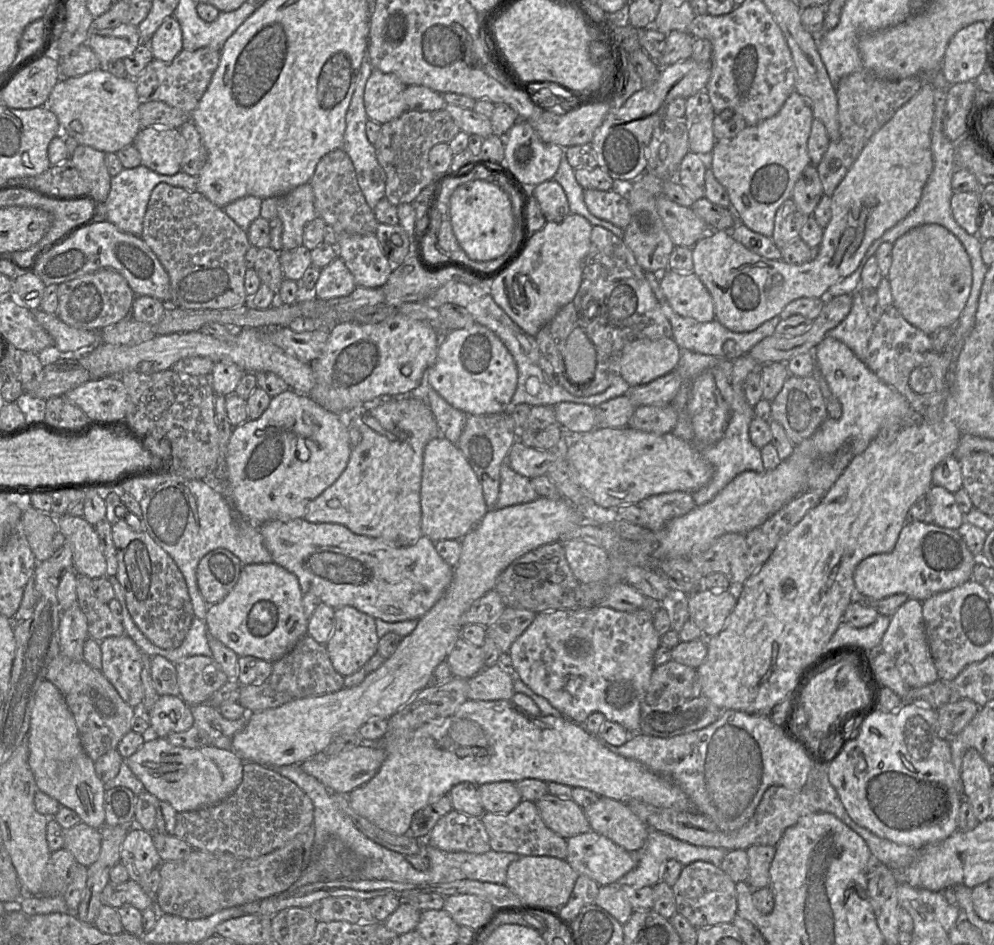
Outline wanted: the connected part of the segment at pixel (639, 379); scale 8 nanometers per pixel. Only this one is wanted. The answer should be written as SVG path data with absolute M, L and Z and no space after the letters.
M672 338L634 340L623 349L620 376L630 387L650 383L676 369L680 352Z

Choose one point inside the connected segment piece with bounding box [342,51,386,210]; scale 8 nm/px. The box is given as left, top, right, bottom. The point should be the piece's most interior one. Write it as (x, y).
(371, 178)

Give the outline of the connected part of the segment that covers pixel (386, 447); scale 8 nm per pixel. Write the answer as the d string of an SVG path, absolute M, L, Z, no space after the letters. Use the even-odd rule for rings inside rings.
M420 394L393 396L370 404L368 405L368 407L359 408L358 411L354 411L353 413L346 416L346 422L349 427L352 445L348 464L341 476L330 487L324 490L317 498L309 502L303 519L312 523L337 523L347 527L355 534L380 539L391 546L408 547L416 544L421 536L423 536L421 528L422 510L420 490L423 470L424 448L429 441L441 435L436 419L430 407L423 400Z

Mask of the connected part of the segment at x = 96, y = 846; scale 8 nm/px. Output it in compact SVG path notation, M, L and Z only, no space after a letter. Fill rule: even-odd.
M84 822L64 830L64 845L83 866L92 865L98 858L101 849L101 830L92 828Z

